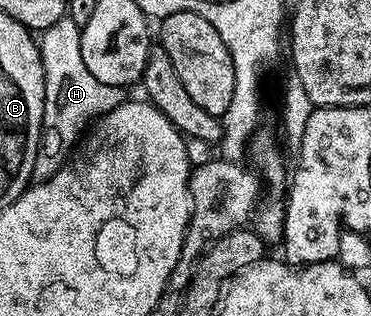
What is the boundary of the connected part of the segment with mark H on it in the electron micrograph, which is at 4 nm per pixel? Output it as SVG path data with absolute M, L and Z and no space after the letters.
M64 16L57 20L57 24L42 31L37 38L45 76L45 104L37 156L33 160L32 183L52 178L67 161L72 153L71 145L80 141L89 123L100 114L107 114L117 108L125 100L124 87L101 84L101 80L97 80L97 76L85 68L85 60L81 60L80 29L71 18Z

